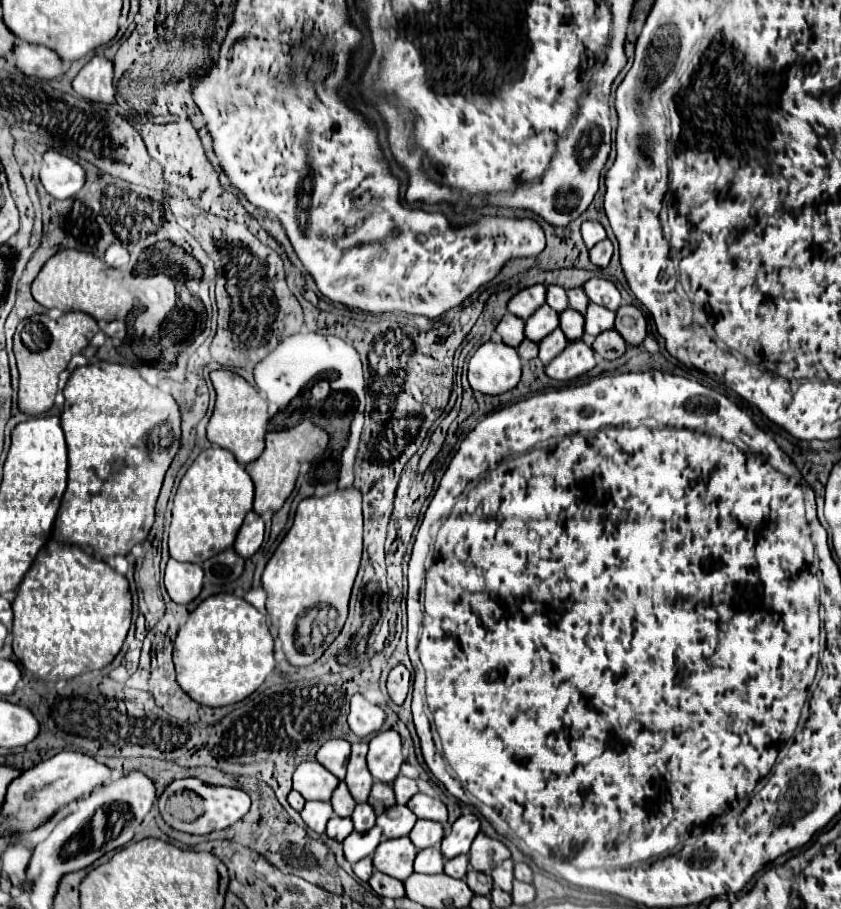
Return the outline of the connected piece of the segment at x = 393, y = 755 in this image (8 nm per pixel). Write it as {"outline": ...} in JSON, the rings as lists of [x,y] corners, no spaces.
{"outline":[[[395,730],[379,732],[375,738],[371,738],[367,766],[375,780],[393,784],[393,780],[399,776],[401,764],[403,764],[401,738]]]}

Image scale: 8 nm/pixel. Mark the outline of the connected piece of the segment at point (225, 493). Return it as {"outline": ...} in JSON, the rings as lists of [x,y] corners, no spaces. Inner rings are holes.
{"outline":[[[213,446],[209,450],[203,450],[197,460],[189,466],[185,476],[181,478],[181,484],[175,494],[173,502],[173,520],[169,526],[169,552],[171,558],[181,560],[181,562],[195,562],[203,564],[207,558],[213,554],[227,550],[233,546],[235,536],[243,524],[245,514],[253,508],[253,482],[245,468],[235,460],[235,456],[219,446]]]}

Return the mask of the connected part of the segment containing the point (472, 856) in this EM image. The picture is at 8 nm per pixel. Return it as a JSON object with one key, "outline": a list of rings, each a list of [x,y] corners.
{"outline":[[[481,832],[477,834],[477,838],[473,840],[471,850],[469,850],[469,864],[473,870],[489,874],[493,870],[493,866],[497,862],[503,862],[505,858],[509,858],[509,850],[505,848],[505,844],[501,844],[499,840],[493,840]]]}

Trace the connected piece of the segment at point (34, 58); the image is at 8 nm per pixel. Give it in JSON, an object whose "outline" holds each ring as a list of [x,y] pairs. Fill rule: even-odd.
{"outline":[[[19,42],[15,48],[15,60],[17,60],[17,68],[25,76],[33,76],[41,80],[57,80],[65,72],[59,54],[49,50],[47,46]]]}

